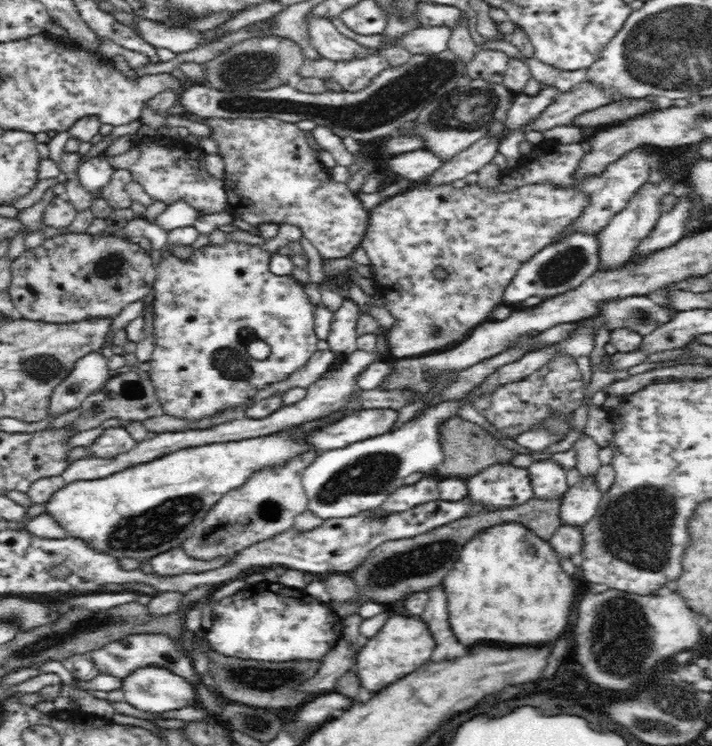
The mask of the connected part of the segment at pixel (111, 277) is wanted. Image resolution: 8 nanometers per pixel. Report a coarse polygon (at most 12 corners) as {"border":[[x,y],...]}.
{"border":[[110,234],[56,235],[12,261],[22,319],[110,318],[156,262]]}

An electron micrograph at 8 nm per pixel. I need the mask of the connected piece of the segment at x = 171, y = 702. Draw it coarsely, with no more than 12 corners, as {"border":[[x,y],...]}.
{"border":[[158,666],[122,680],[124,701],[162,714],[198,704],[185,678]]}

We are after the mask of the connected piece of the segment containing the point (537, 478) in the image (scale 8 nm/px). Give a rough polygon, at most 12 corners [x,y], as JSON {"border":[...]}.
{"border":[[552,461],[527,468],[536,500],[561,501],[566,470]]}

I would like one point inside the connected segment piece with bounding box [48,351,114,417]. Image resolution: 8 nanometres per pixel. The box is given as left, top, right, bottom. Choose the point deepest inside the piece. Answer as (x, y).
(89, 373)

